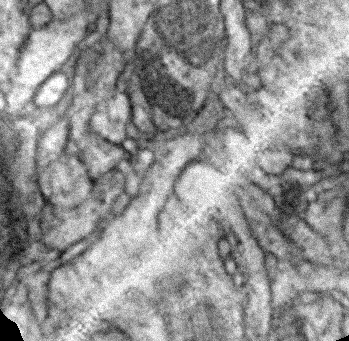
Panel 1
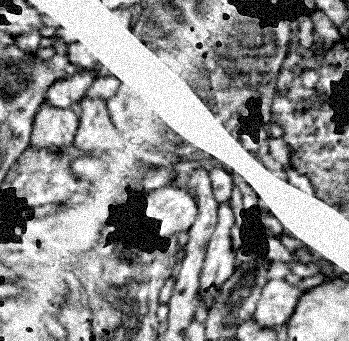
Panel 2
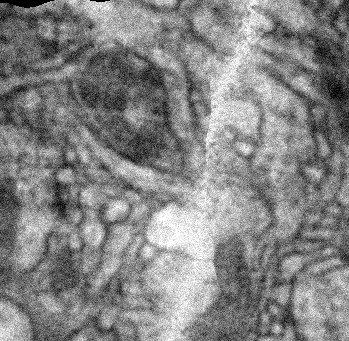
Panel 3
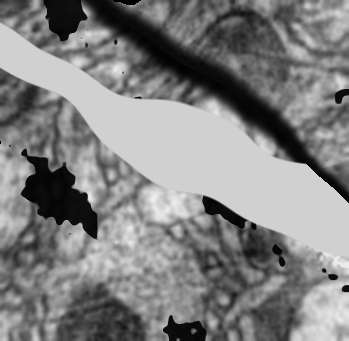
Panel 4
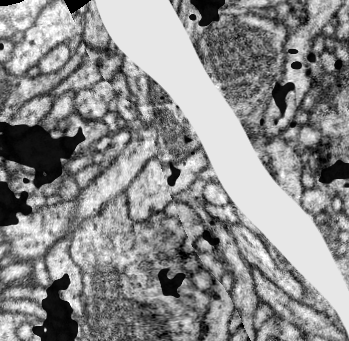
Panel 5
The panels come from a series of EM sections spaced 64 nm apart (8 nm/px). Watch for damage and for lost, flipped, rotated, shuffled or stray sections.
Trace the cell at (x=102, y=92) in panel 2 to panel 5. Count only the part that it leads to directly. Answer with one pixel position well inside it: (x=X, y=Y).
(x=62, y=108)

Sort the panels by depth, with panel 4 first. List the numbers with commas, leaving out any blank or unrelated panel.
4, 3, 5, 1, 2

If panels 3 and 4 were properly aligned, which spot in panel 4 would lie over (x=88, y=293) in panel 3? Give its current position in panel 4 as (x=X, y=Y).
(x=237, y=271)

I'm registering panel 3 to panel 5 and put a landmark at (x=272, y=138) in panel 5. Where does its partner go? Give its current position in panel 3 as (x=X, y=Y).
(x=97, y=171)

